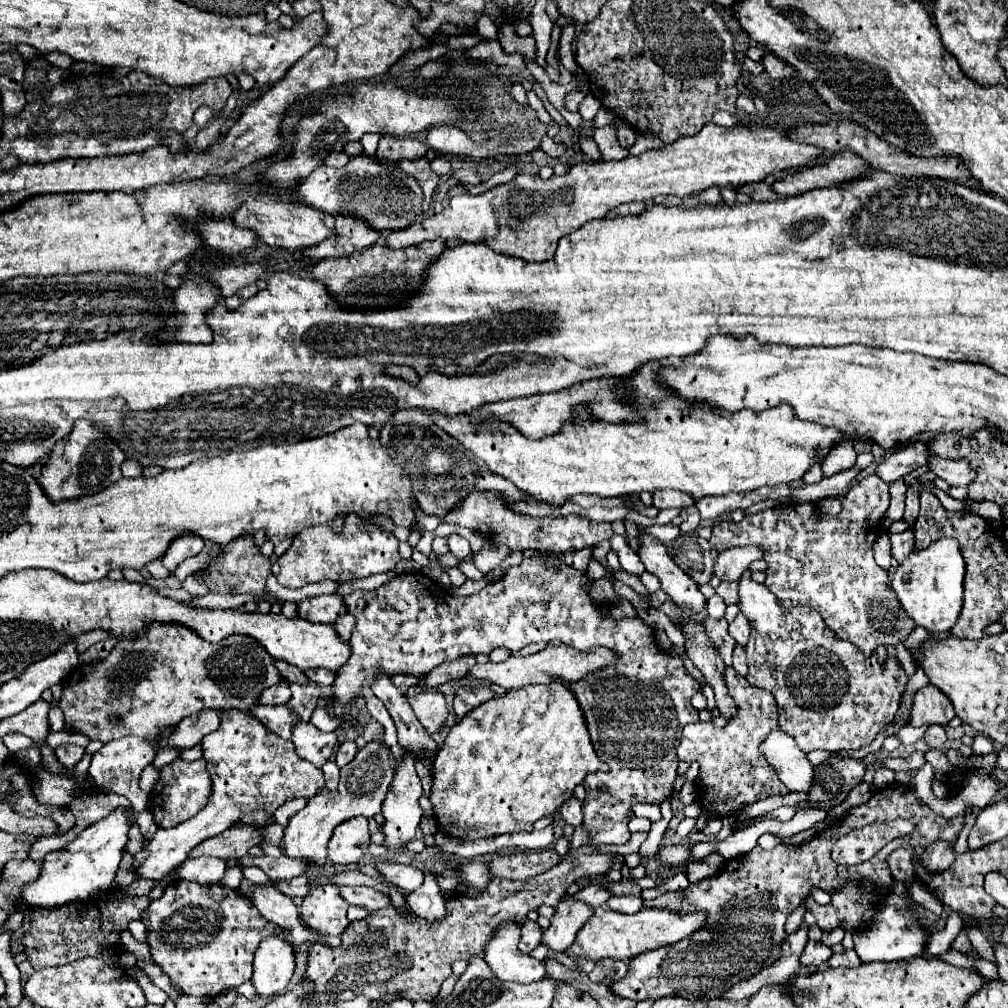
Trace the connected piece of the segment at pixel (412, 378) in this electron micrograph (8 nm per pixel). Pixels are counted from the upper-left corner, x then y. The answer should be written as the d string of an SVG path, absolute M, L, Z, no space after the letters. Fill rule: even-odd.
M392 366L388 372L394 374L394 376L404 378L404 380L408 380L408 382L414 382L414 384L418 382L418 374L416 374L412 368L408 368L408 366Z

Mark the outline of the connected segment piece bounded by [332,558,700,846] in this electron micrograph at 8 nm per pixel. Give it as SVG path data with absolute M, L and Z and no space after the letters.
M524 558L520 566L512 566L500 580L488 582L480 592L456 598L448 592L440 590L440 584L420 574L394 576L378 590L366 592L358 590L350 596L344 596L346 612L356 618L356 626L350 636L350 662L338 670L338 676L332 686L332 700L350 702L356 700L362 688L370 688L376 678L376 666L384 668L390 676L394 674L414 674L424 676L432 668L456 660L460 656L478 656L490 654L494 648L520 650L532 642L554 642L560 640L578 650L590 650L594 646L604 646L614 650L618 662L614 664L616 672L590 672L586 678L570 684L588 726L588 734L592 738L594 750L602 762L608 764L607 772L590 773L583 781L587 798L582 804L584 810L584 826L588 828L590 844L626 844L630 838L628 832L628 810L638 804L662 804L672 794L672 784L676 780L678 770L678 738L682 728L690 722L698 722L698 710L692 708L690 698L700 690L698 682L688 676L682 666L682 660L670 654L664 654L654 638L654 628L646 626L644 620L622 618L614 620L612 614L596 610L596 602L588 596L582 586L586 584L586 576L570 566L546 568L546 564L538 558Z

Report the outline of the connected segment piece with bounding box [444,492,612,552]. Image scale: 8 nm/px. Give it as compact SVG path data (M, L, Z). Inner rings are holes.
M474 492L464 502L456 506L446 518L446 522L454 522L472 530L480 530L486 534L486 538L494 544L506 544L512 550L552 550L552 552L570 552L570 550L582 550L586 546L596 546L596 542L606 540L612 536L610 524L596 524L588 518L571 514L560 517L529 517L514 514L500 498L494 494L482 494Z

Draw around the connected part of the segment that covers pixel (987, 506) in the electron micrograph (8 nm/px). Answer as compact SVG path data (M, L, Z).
M968 500L968 508L970 512L978 514L978 516L984 516L984 518L990 518L990 520L1000 520L1002 522L1002 516L1000 516L1000 506L994 504L994 502L970 502Z

